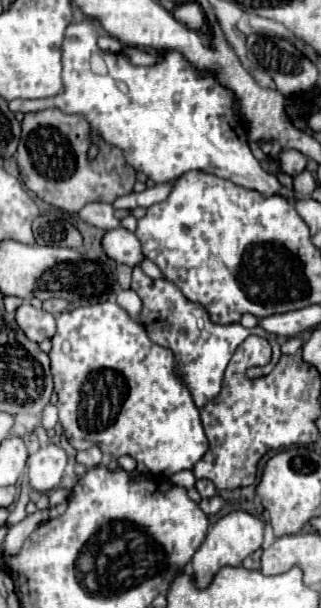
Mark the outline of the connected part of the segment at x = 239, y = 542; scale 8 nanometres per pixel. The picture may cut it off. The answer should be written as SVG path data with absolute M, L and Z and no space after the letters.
M231 511L227 515L223 515L207 533L203 545L199 547L199 551L193 555L191 561L191 571L195 575L197 587L207 587L211 577L223 567L223 565L241 565L241 561L255 553L257 549L261 549L263 543L263 531L265 531L265 521L261 521L259 517L247 513L247 511Z

